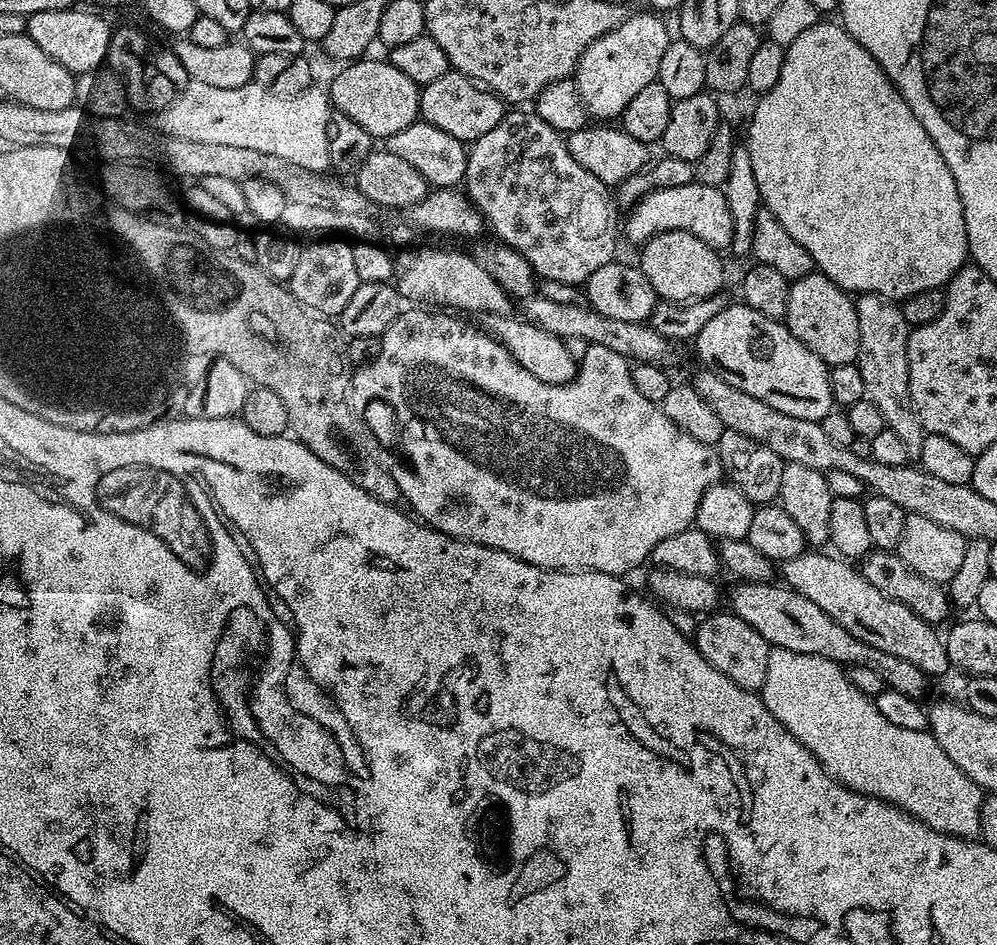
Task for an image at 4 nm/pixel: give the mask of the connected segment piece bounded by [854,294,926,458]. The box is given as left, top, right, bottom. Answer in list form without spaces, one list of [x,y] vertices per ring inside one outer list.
[[[860,294],[855,297],[856,314],[858,316],[858,338],[860,349],[856,355],[855,366],[862,374],[862,386],[864,395],[878,411],[882,413],[885,428],[889,428],[908,447],[909,457],[916,458],[920,455],[920,443],[924,441],[925,431],[920,426],[920,420],[916,417],[916,411],[912,408],[912,399],[908,393],[908,359],[906,358],[906,346],[910,325],[904,321],[901,309],[893,301],[885,300],[882,296]]]

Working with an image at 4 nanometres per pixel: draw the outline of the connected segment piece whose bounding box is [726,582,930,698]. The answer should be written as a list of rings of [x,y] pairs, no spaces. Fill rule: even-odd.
[[[743,582],[733,583],[733,588],[726,592],[727,607],[742,622],[754,626],[762,638],[768,640],[772,648],[785,648],[794,650],[798,654],[814,654],[822,658],[830,658],[834,663],[841,666],[870,666],[883,678],[885,685],[898,694],[906,694],[917,698],[923,697],[924,687],[930,684],[929,677],[924,675],[914,662],[906,662],[894,654],[886,654],[850,634],[826,610],[818,610],[810,598],[802,598],[795,590],[780,582],[769,582],[767,584],[745,584]]]

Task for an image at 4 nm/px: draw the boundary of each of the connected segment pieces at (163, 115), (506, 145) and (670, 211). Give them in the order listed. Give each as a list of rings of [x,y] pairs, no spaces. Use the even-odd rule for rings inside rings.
[[[189,80],[170,106],[155,113],[154,127],[163,136],[221,146],[250,146],[250,150],[286,158],[288,164],[328,172],[332,162],[326,138],[329,115],[330,96],[323,88],[311,87],[290,98],[278,98],[278,94],[270,94],[254,82],[238,86],[238,90],[221,90]]]
[[[509,111],[490,134],[482,134],[482,138],[471,141],[462,188],[472,199],[472,205],[483,214],[491,235],[499,243],[518,250],[518,254],[530,262],[537,277],[580,286],[594,270],[617,259],[618,224],[612,221],[614,200],[611,195],[608,197],[609,185],[574,162],[565,137],[559,136],[556,130],[553,125],[542,122],[535,111]]]
[[[690,183],[682,186],[658,188],[648,192],[630,208],[628,221],[622,224],[622,232],[635,246],[643,246],[652,236],[670,230],[682,230],[694,234],[694,238],[702,238],[706,246],[717,250],[728,250],[734,238],[734,218],[730,214],[730,206],[726,202],[723,191],[714,186]]]

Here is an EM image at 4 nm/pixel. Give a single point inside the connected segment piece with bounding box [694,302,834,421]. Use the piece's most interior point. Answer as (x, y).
(754, 352)

